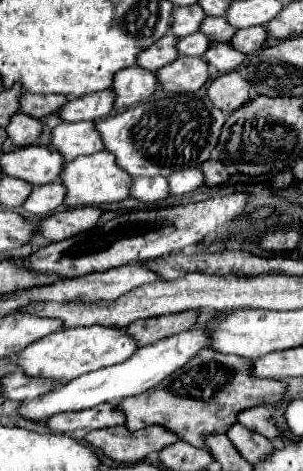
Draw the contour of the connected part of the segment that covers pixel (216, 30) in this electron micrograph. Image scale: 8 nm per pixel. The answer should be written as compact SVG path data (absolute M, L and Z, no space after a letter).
M206 16L204 18L204 26L200 26L202 32L210 34L210 38L214 42L228 42L232 40L232 36L238 32L238 28L230 26L228 20L222 16L222 18L212 18L212 16Z

